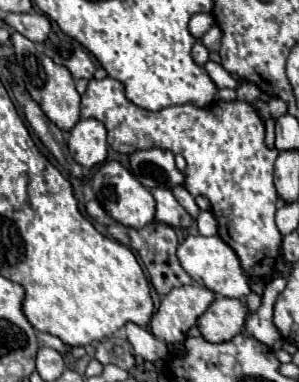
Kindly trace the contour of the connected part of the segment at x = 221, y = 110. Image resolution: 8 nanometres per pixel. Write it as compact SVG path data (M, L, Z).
M108 76L104 80L96 80L96 78L90 80L86 92L82 94L80 112L82 112L82 118L96 118L96 120L104 122L104 126L108 130L108 144L120 154L134 154L138 150L148 150L150 142L152 142L154 148L170 150L174 154L184 156L184 160L188 164L188 168L184 172L186 190L192 196L202 194L210 200L212 214L218 222L218 234L238 254L242 268L250 276L252 290L262 294L264 282L270 278L270 274L274 272L274 264L280 258L282 234L278 232L278 228L274 224L274 212L276 212L280 196L274 188L272 172L274 172L274 160L278 156L278 150L266 146L264 120L260 118L256 108L250 102L232 100L232 102L214 102L204 108L198 108L192 104L182 104L182 106L162 108L160 112L148 112L148 110L132 104L124 96L124 86L120 84L120 80L114 80Z

